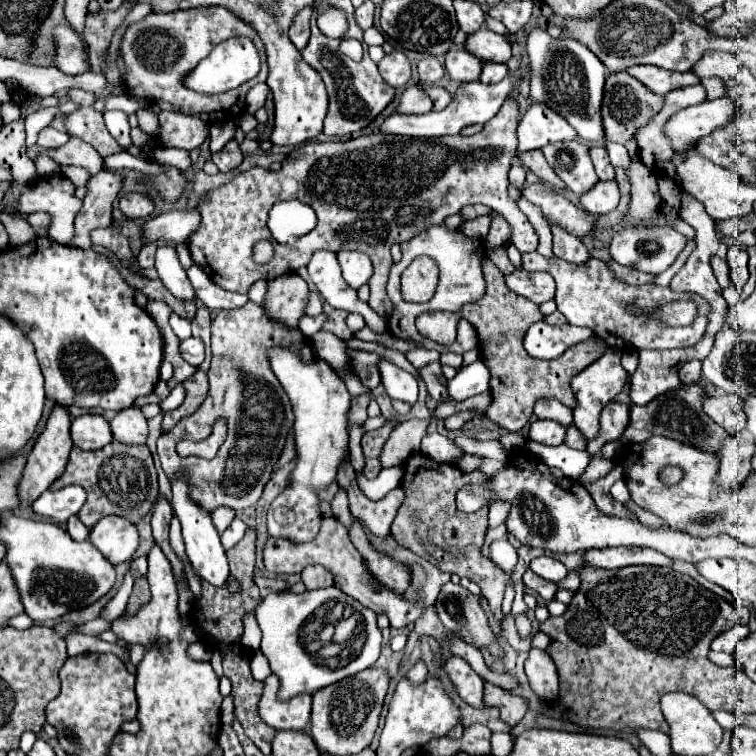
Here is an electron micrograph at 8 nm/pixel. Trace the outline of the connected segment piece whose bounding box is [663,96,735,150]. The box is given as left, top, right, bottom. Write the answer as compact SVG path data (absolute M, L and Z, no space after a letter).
M723 96L717 100L705 100L701 104L683 108L677 114L673 114L663 128L663 134L671 140L675 150L687 150L699 138L731 122L733 116L735 106L731 98Z

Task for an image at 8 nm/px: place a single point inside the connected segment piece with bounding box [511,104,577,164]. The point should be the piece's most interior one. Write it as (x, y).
(540, 125)

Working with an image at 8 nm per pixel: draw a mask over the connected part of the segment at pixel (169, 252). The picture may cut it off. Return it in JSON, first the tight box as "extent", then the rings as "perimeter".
{"extent":[155,246,195,298],"perimeter":[[[159,246],[155,254],[155,268],[159,272],[161,282],[175,298],[195,298],[191,282],[177,258],[175,246]]]}

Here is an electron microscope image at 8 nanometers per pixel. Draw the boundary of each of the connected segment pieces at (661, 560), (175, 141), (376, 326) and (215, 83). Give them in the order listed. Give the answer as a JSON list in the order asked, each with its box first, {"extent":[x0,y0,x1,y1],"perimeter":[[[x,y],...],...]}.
[{"extent":[585,548,673,568],"perimeter":[[[601,548],[601,550],[587,550],[585,564],[597,568],[623,568],[633,564],[649,564],[649,566],[671,566],[673,558],[659,554],[651,548]]]},{"extent":[157,112,209,150],"perimeter":[[[159,112],[159,122],[161,122],[161,130],[157,138],[165,146],[193,150],[199,148],[203,140],[209,136],[209,126],[195,116],[187,116],[179,112]]]},{"extent":[307,250,387,334],"perimeter":[[[327,250],[315,252],[307,270],[327,304],[331,304],[333,308],[343,308],[347,312],[361,314],[365,324],[377,334],[387,332],[387,320],[375,314],[367,302],[361,302],[357,298],[357,292],[343,282],[335,253],[327,252]]]},{"extent":[181,38,261,94],"perimeter":[[[231,38],[221,42],[217,48],[211,50],[207,58],[203,58],[191,72],[187,72],[187,76],[181,78],[183,86],[189,86],[189,90],[195,90],[199,94],[221,94],[255,78],[259,74],[261,60],[257,48],[251,46],[253,44],[249,38]]]}]

